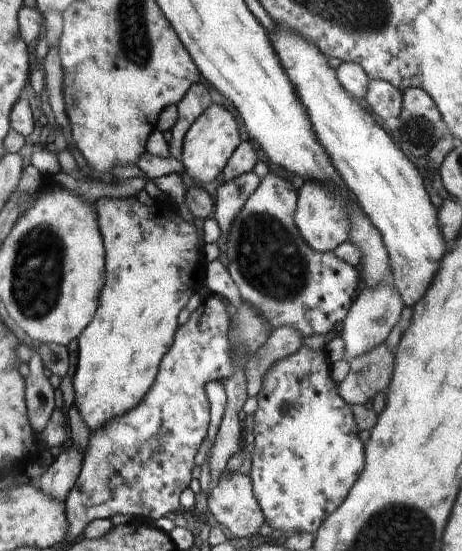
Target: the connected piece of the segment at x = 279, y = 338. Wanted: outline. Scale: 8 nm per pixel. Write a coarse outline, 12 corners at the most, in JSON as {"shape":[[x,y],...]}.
{"shape":[[289,326],[271,331],[246,363],[246,392],[255,398],[267,370],[297,353],[302,341]]}

